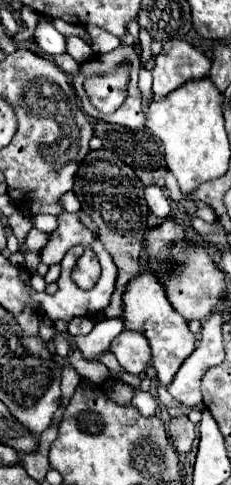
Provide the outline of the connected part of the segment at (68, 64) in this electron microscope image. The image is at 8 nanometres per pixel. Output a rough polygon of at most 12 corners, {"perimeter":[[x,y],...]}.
{"perimeter":[[55,56],[55,64],[69,76],[79,74],[79,64],[69,56]]}

